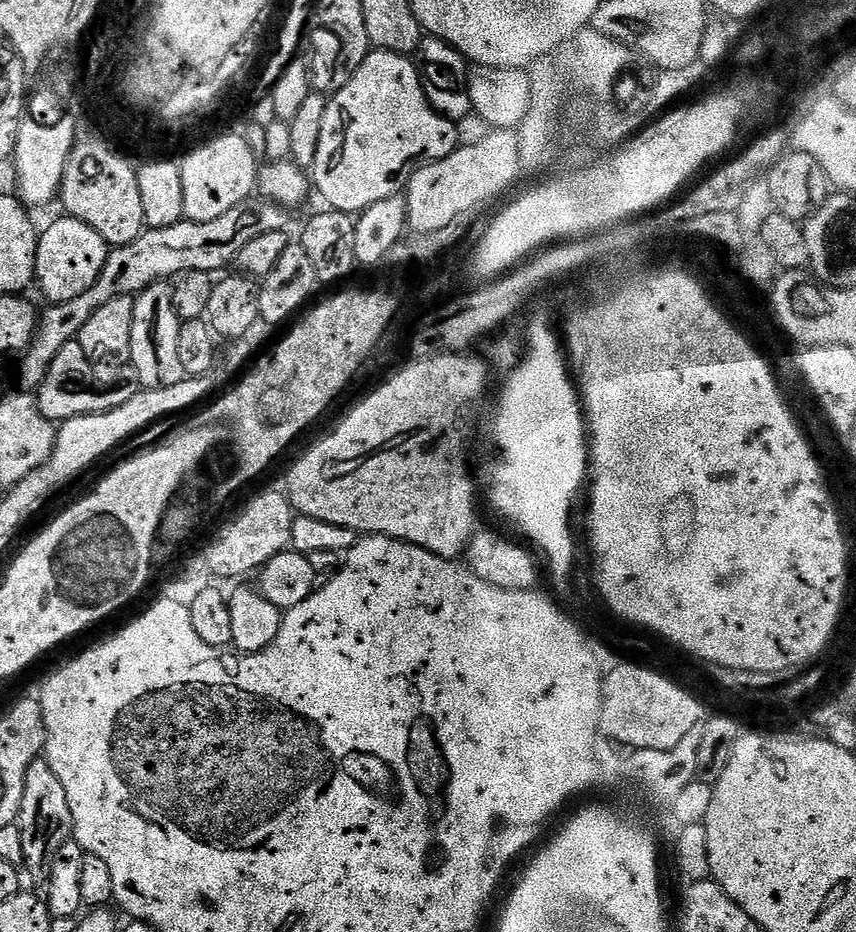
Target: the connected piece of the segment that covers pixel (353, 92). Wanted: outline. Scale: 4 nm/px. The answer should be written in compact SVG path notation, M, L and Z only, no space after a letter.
M369 51L368 57L362 62L362 66L358 66L354 78L350 78L350 82L346 82L346 86L342 86L342 90L331 93L326 106L326 118L322 122L322 138L318 138L318 154L314 158L310 169L311 183L317 193L320 191L320 196L328 203L325 205L329 209L349 214L359 214L365 208L374 206L374 202L382 202L382 198L399 196L407 189L408 183L412 181L413 174L419 168L423 168L425 164L433 164L436 160L445 160L451 152L456 151L458 145L456 143L455 123L447 117L441 116L432 108L424 90L421 69L417 65L415 68L410 61L411 59L408 56L400 56L396 52Z

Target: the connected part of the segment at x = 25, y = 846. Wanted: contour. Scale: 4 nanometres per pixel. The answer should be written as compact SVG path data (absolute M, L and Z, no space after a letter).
M41 758L30 762L30 770L26 770L26 790L22 790L22 806L20 807L19 826L22 830L23 867L34 879L47 881L50 866L54 862L54 854L62 850L67 840L73 839L72 815L70 801L66 799L66 790L58 774L50 770L47 759Z

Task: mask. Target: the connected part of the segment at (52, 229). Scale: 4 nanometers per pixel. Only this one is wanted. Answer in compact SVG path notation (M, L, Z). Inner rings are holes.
M65 215L63 219L54 221L45 232L43 229L36 242L35 283L38 288L40 284L40 292L48 299L49 305L70 302L70 298L78 298L78 294L90 290L90 286L94 286L94 282L98 282L98 278L102 274L102 266L106 266L106 258L110 251L110 245L104 241L102 234L98 234L98 230L86 226L86 222L76 220L69 215Z

